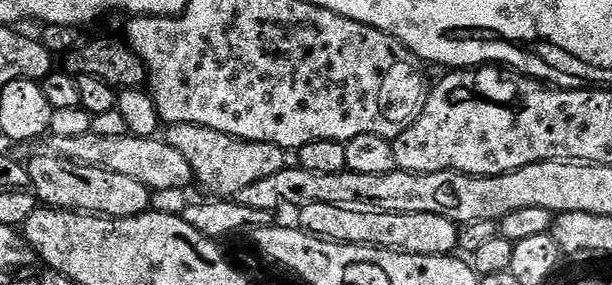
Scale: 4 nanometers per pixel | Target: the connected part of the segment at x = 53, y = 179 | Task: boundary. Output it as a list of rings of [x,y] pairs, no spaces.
[[[45,155],[34,156],[28,160],[30,188],[43,205],[65,208],[67,212],[97,214],[116,220],[132,218],[151,211],[152,192],[144,186],[144,182],[136,182],[136,178],[128,178],[125,174],[116,174],[112,170],[77,164],[65,160],[62,156]]]

